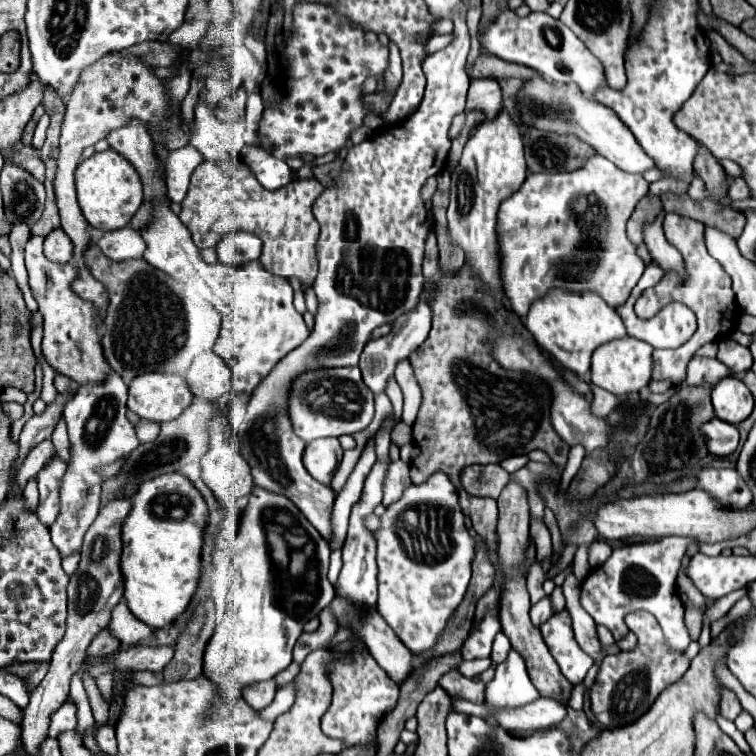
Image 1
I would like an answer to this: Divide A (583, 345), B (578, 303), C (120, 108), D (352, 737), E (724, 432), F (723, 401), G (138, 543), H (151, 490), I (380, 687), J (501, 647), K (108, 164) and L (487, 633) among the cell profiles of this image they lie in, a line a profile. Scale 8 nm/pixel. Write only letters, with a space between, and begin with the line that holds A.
A B
C
D I
E
F
G H
J
K
L

